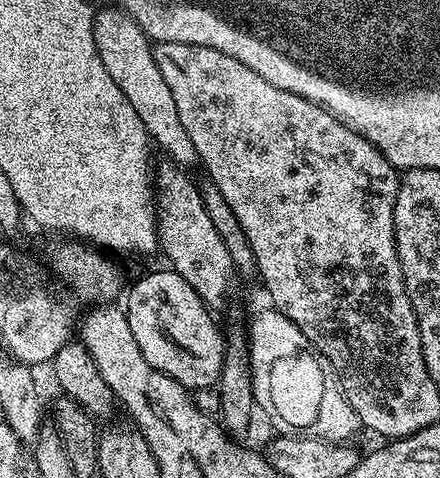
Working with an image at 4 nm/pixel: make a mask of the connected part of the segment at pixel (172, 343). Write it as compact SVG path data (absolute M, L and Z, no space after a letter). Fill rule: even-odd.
M164 269L164 271L151 271L144 279L135 283L131 296L125 302L129 329L133 329L133 337L137 337L137 345L141 353L145 353L145 361L153 365L161 373L173 377L182 387L188 389L214 388L219 381L219 374L223 368L223 356L225 354L225 335L219 332L215 319L207 304L201 301L201 297L176 271Z

